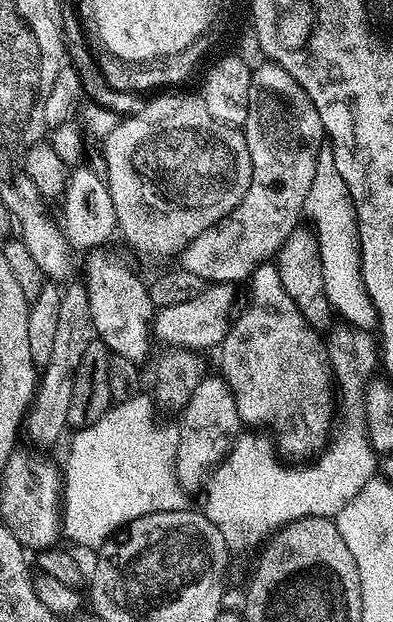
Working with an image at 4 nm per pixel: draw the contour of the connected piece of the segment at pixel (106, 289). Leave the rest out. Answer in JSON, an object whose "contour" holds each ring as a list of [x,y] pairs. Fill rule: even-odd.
{"contour":[[[109,248],[92,249],[86,256],[85,287],[96,335],[109,336],[109,346],[114,353],[134,360],[141,359],[149,348],[148,342],[151,342],[148,330],[154,321],[155,313],[146,281],[143,282],[136,272],[127,266],[123,259],[109,251]]]}

